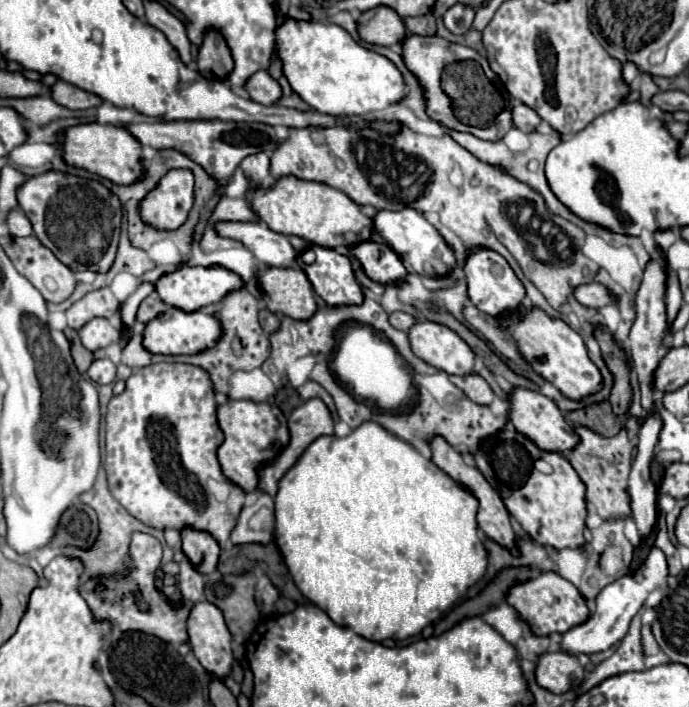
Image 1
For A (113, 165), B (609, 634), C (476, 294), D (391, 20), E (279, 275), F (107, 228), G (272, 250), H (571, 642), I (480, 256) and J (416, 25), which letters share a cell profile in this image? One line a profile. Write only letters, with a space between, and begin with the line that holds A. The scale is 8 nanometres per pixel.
A
B H
C I
D
E
F
G
J

